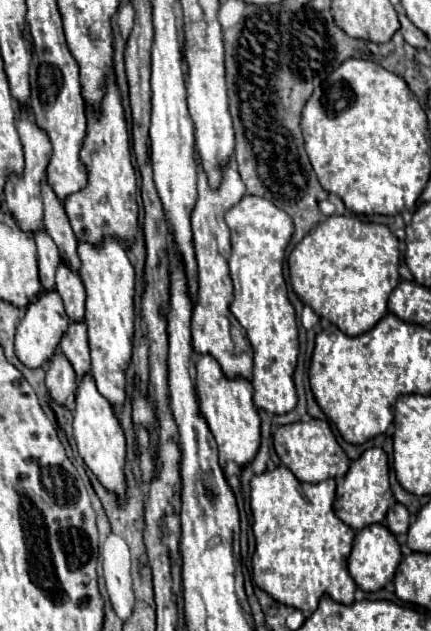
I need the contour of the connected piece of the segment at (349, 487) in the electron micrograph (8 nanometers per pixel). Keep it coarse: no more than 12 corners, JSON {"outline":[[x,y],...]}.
{"outline":[[371,447],[337,485],[351,529],[383,523],[393,493],[387,453]]}

